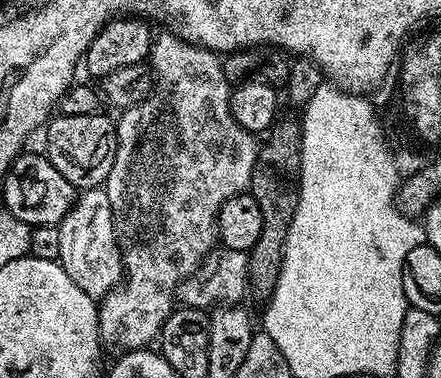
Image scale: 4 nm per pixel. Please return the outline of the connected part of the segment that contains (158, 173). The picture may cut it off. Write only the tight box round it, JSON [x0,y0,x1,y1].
[97,31,259,354]

